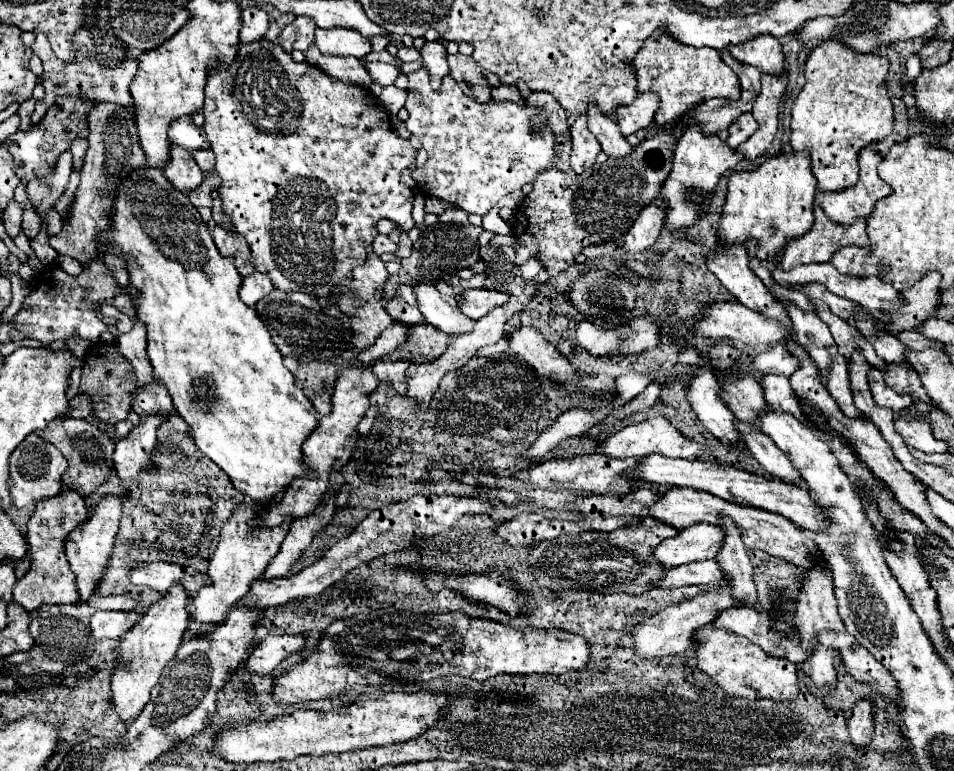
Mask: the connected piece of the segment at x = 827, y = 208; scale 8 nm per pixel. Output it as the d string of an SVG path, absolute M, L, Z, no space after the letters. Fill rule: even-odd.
M866 146L862 152L860 152L860 180L856 186L852 188L846 188L842 192L836 192L836 194L818 194L816 196L816 202L822 206L824 214L834 220L836 224L854 224L856 220L868 220L870 214L872 214L872 208L876 206L878 200L882 200L884 196L890 196L892 194L892 188L882 182L878 178L878 164L880 164L882 156L876 152L874 146Z

